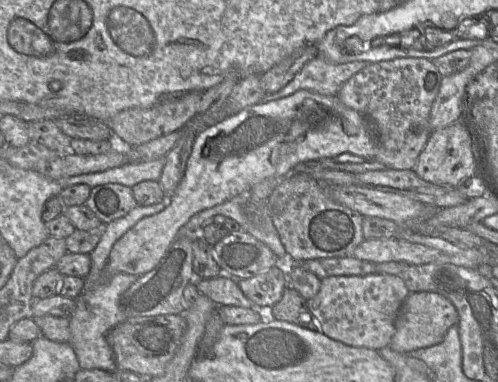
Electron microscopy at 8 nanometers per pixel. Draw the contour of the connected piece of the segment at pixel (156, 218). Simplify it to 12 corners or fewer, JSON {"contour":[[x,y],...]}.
{"contour":[[298,90],[197,134],[163,211],[115,242],[101,281],[152,270],[200,211],[299,163],[374,160],[337,95]]}

